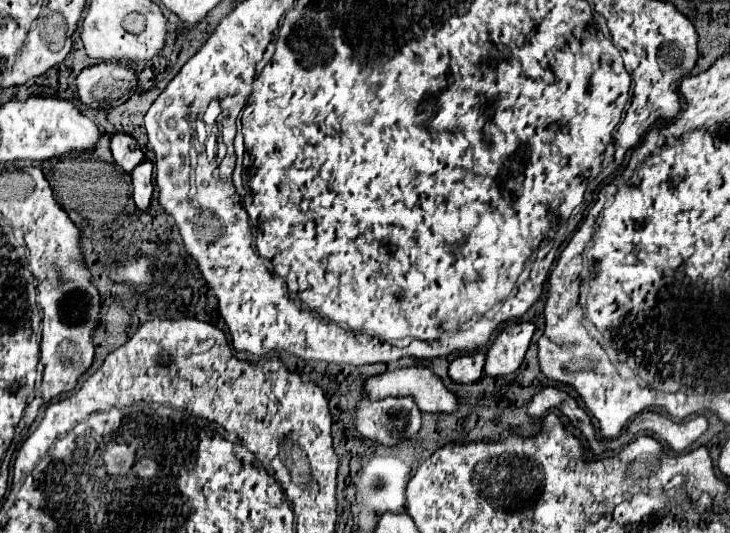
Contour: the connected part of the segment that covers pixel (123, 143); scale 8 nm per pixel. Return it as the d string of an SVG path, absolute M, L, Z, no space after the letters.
M117 133L111 139L111 153L113 153L117 165L125 173L131 173L139 163L145 161L145 153L139 147L139 143L131 135L125 135L125 133Z

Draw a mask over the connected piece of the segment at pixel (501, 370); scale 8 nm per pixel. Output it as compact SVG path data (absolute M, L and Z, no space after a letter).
M521 321L505 327L503 333L495 339L493 347L487 351L485 373L491 377L513 373L521 365L533 333L535 325L531 321Z

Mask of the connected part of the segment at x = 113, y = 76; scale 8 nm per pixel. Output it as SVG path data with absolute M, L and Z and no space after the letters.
M107 61L85 67L75 77L75 83L85 105L93 109L111 109L119 101L125 101L137 87L137 75L117 61Z

